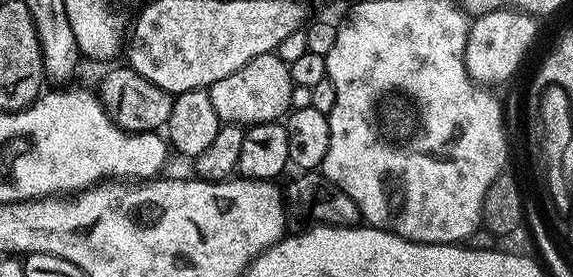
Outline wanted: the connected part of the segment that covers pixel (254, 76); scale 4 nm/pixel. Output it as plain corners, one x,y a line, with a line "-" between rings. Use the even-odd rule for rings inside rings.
269,53
254,57
249,63
242,65
242,69
222,77
222,81
214,81
206,88
214,105
214,113
218,113
221,124
271,123
279,120
289,110
294,84
288,72
288,63
278,56
279,54

